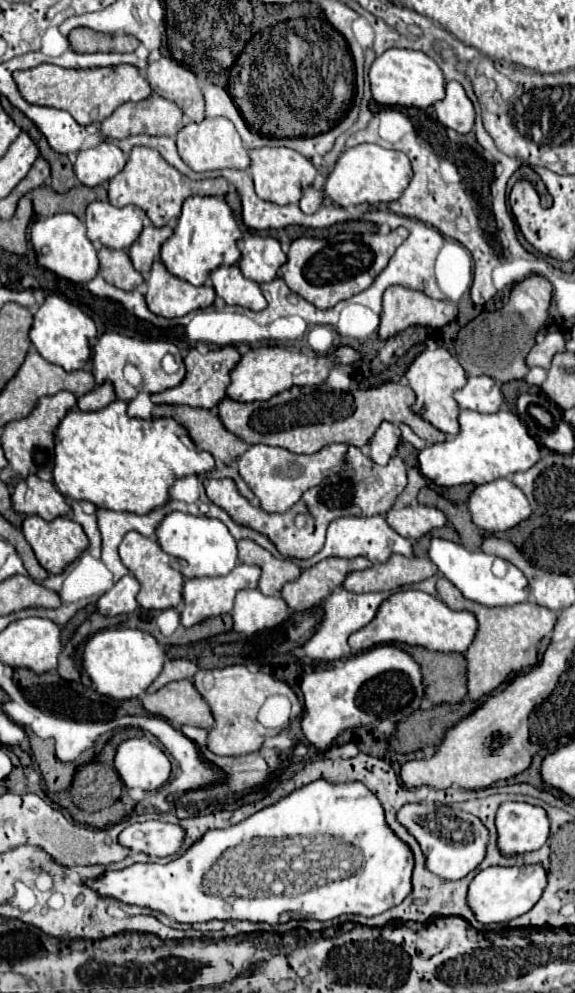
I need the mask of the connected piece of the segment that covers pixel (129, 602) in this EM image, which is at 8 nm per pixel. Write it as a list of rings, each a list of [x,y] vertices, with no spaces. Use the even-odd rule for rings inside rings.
[[[133,575],[121,577],[105,595],[97,601],[97,611],[101,615],[121,615],[133,613],[137,609],[139,581]]]

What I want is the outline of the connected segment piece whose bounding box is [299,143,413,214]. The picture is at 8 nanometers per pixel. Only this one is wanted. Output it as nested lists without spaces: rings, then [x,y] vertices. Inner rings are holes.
[[[361,143],[361,145],[345,149],[341,153],[341,157],[337,159],[333,171],[329,173],[325,185],[320,190],[311,185],[303,191],[299,207],[303,213],[313,214],[318,210],[318,204],[322,202],[324,195],[341,207],[359,205],[359,203],[375,205],[379,201],[389,203],[389,201],[399,199],[399,195],[409,185],[411,175],[413,175],[413,169],[403,151],[391,151],[391,149],[385,149],[375,143]]]

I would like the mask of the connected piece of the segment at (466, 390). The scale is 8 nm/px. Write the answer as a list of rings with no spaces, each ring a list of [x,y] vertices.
[[[471,375],[465,387],[455,393],[455,401],[459,403],[461,409],[471,409],[479,413],[497,413],[503,403],[503,395],[495,379],[487,375],[477,377]]]

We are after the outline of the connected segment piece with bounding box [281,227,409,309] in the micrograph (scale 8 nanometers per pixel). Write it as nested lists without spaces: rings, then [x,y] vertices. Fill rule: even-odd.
[[[393,229],[389,235],[351,235],[341,233],[331,239],[299,237],[291,243],[287,263],[281,267],[281,277],[289,289],[297,291],[303,299],[313,303],[317,309],[329,309],[343,299],[349,299],[367,289],[373,279],[387,267],[395,249],[407,239],[407,229]]]

